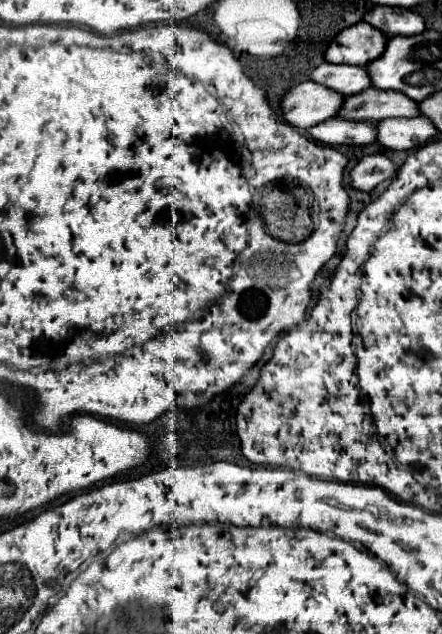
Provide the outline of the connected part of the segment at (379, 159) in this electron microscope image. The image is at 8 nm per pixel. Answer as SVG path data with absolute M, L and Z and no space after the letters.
M372 154L364 156L350 172L350 184L354 190L370 192L374 190L380 182L394 178L398 172L396 164L384 156L384 154Z

